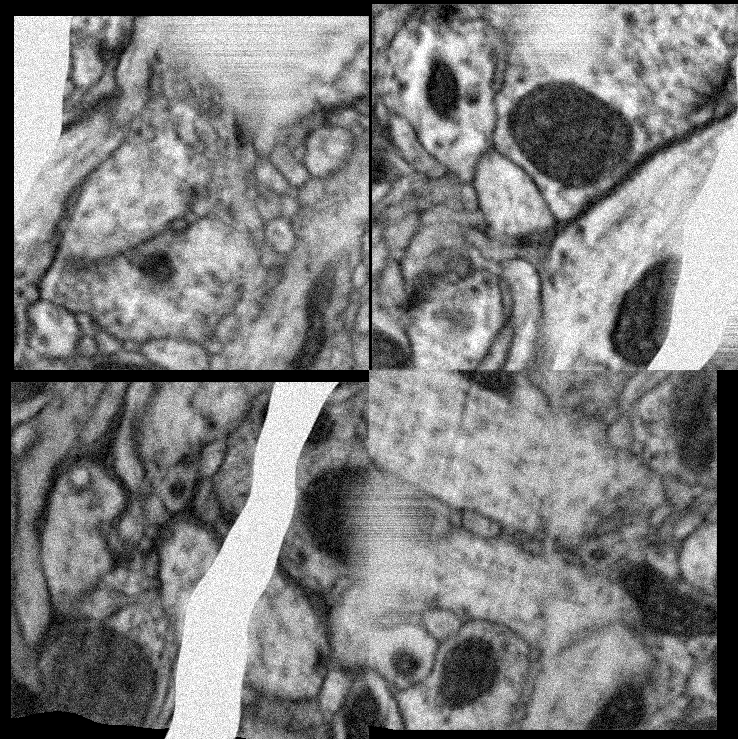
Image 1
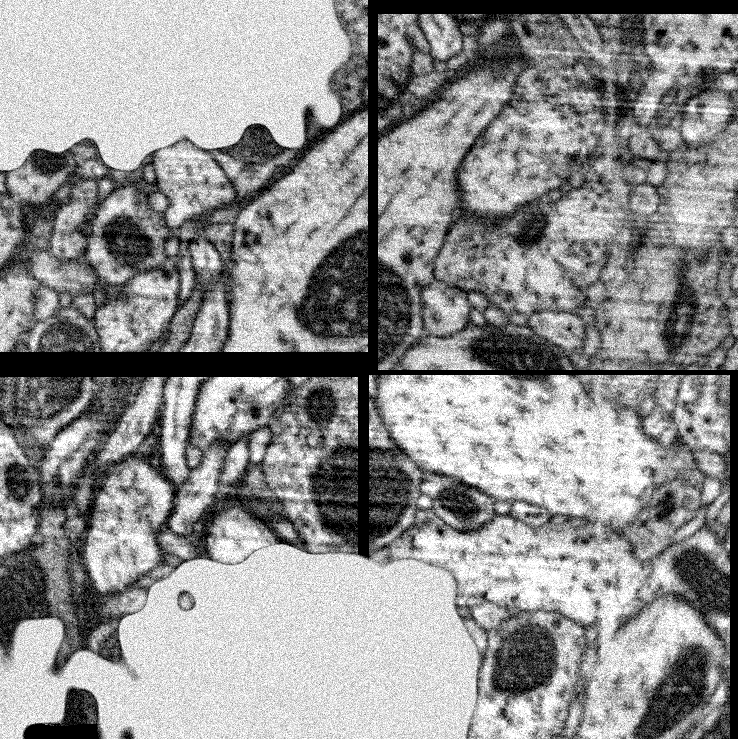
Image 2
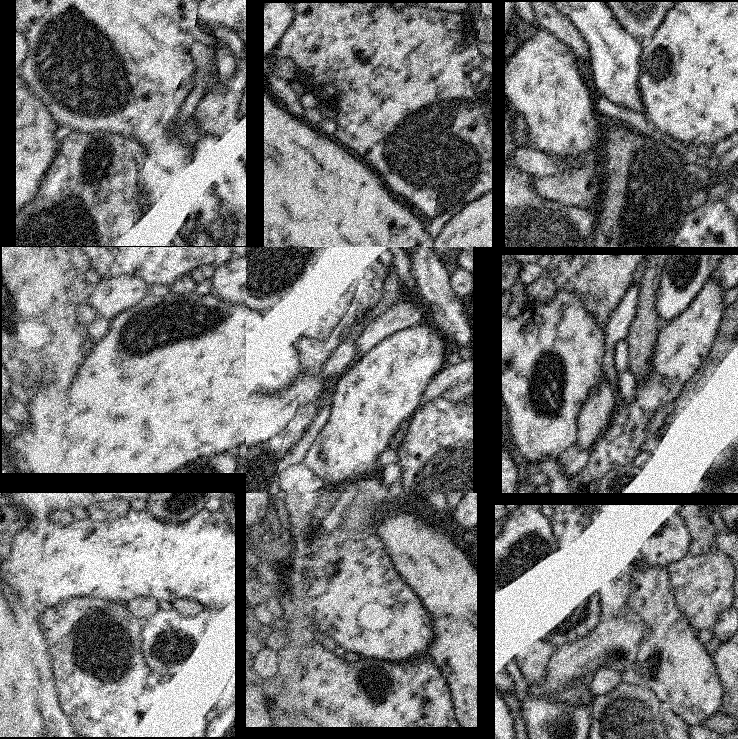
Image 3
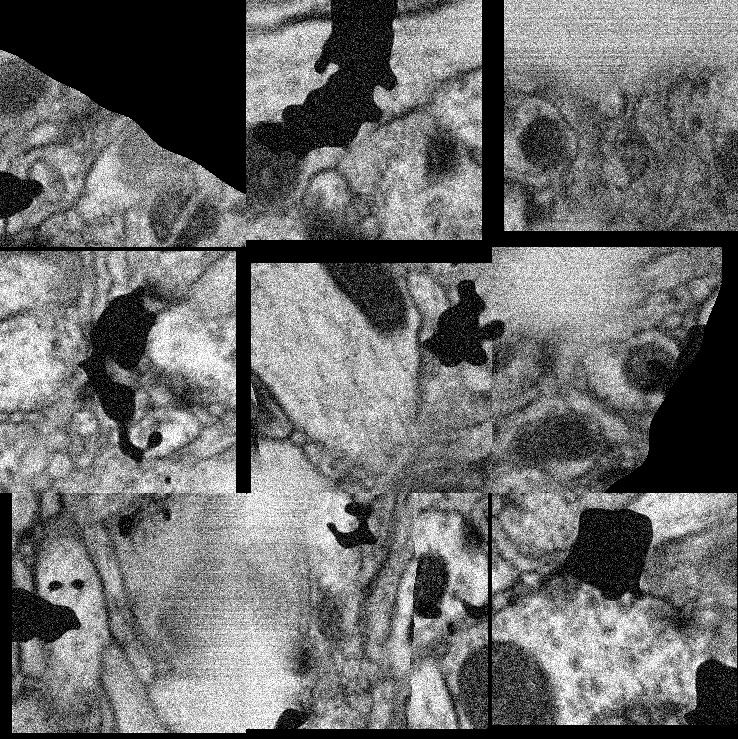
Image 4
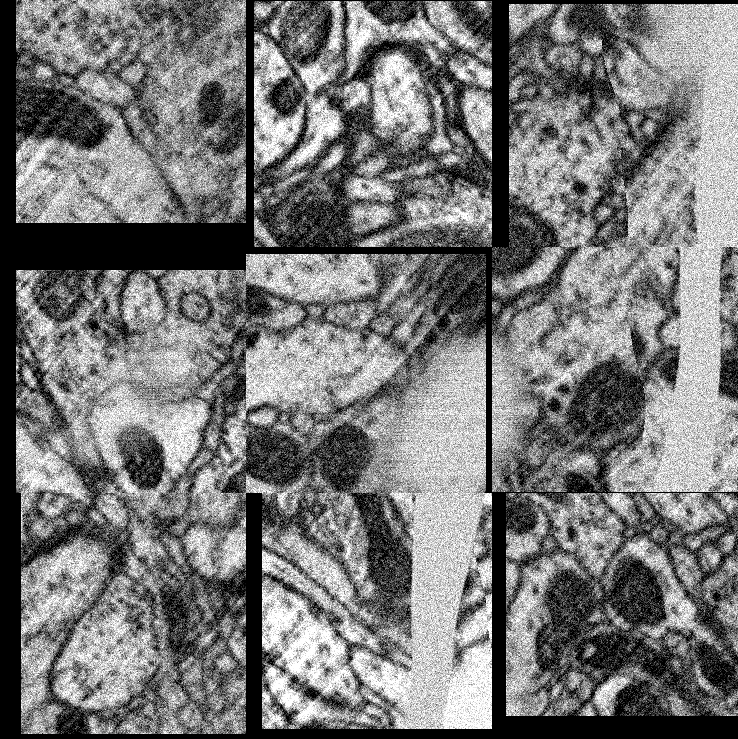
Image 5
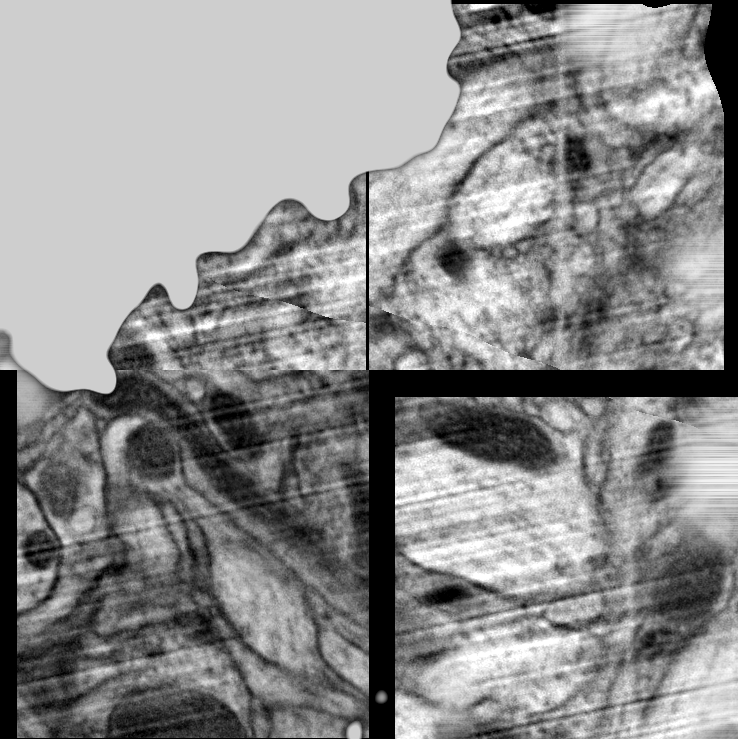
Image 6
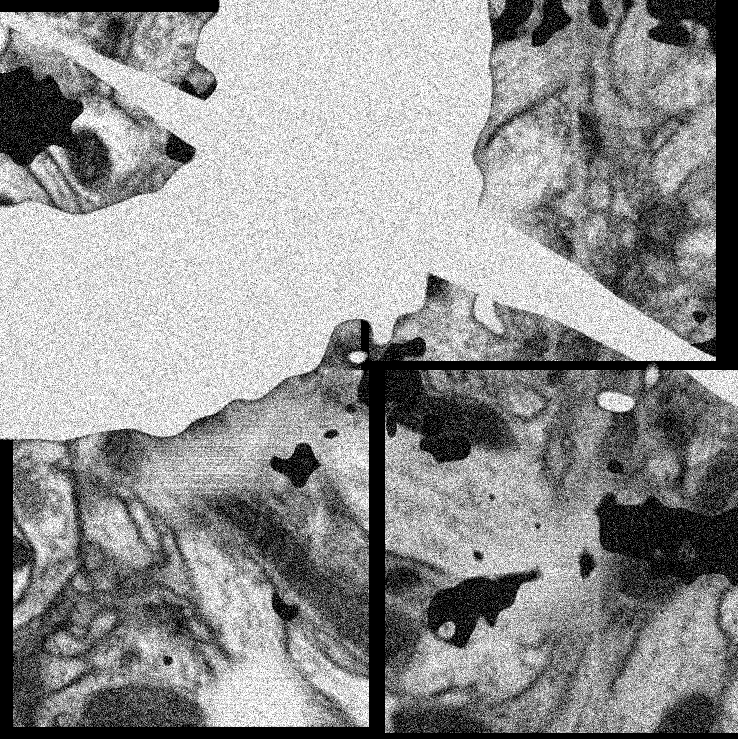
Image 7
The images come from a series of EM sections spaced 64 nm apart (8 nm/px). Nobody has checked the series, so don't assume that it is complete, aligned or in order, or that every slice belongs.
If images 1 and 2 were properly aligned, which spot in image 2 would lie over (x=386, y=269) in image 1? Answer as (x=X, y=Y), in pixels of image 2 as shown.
(x=74, y=257)

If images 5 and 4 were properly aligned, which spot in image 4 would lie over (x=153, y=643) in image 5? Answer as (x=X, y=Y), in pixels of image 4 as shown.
(x=66, y=379)

